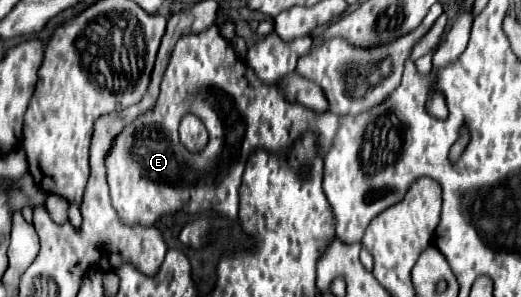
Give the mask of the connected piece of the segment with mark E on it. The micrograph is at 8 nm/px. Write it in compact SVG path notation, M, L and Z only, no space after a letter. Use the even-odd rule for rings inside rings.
M213 25L205 33L183 35L171 53L155 107L143 111L115 137L115 149L107 155L105 165L111 189L111 205L123 225L147 227L165 213L185 211L195 215L205 209L213 209L235 219L239 203L237 189L247 155L251 151L267 149L269 153L285 155L291 151L293 143L309 131L319 135L317 141L321 159L333 147L333 139L339 129L337 115L331 111L317 113L301 103L289 103L277 85L259 81L241 61L237 79L235 67L223 59L227 47L229 43ZM253 77L255 83L249 83ZM187 113L197 115L207 127L207 151L221 149L223 153L195 155L183 147L177 127L181 117ZM215 143L221 147L215 147Z

